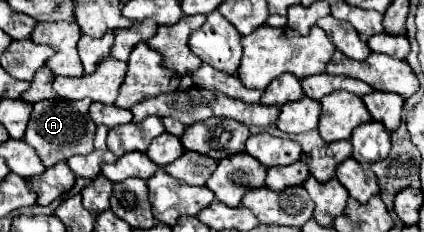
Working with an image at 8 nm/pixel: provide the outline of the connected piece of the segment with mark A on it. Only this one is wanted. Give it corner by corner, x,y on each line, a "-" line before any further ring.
40,100
34,104
26,136
24,140
38,152
44,166
54,166
60,160
68,160
74,154
90,154
94,150
92,140
96,132
96,124
88,114
88,106
92,100

